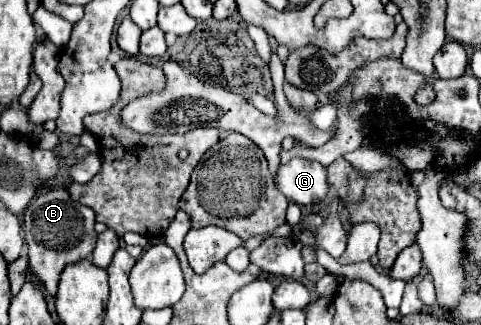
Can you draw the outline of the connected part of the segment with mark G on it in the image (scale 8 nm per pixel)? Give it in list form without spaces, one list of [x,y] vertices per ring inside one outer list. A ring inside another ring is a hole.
[[[290,159],[276,173],[276,187],[298,205],[322,203],[328,197],[326,169],[318,161]]]

